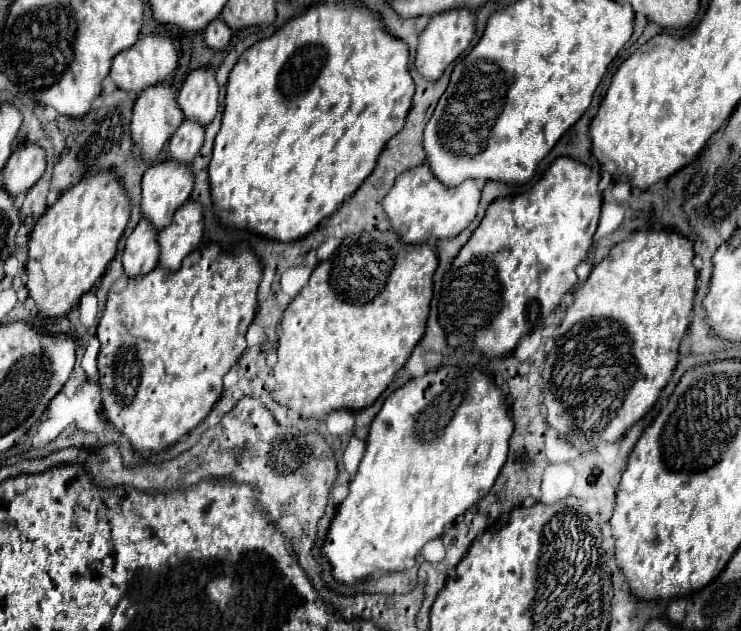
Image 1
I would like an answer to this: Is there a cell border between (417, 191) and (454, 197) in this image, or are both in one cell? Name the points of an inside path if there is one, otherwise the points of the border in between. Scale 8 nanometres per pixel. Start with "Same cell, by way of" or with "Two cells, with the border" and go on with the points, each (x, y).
Same cell, by way of (450, 204)

